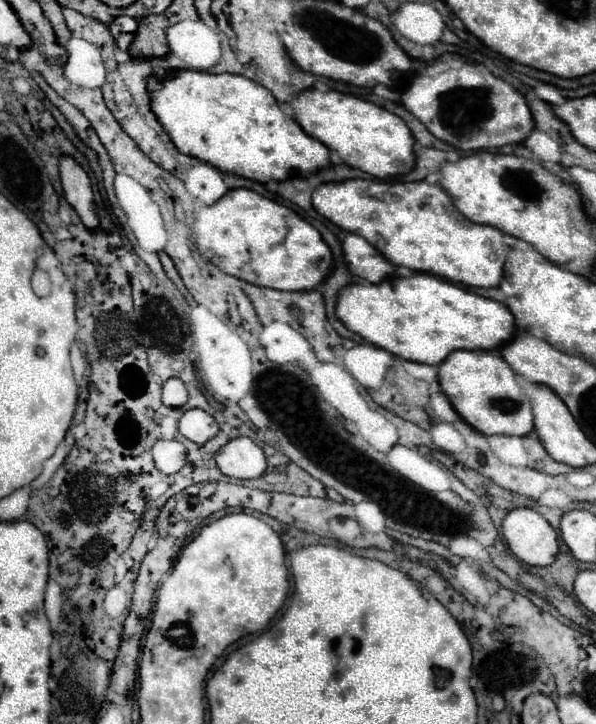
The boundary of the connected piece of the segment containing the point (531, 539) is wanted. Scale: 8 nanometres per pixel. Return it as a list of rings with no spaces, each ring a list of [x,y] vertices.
[[[512,509],[502,521],[503,537],[518,560],[546,567],[558,553],[558,535],[534,509]]]

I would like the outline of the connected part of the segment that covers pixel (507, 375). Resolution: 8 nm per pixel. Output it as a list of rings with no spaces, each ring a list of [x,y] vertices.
[[[454,351],[440,365],[440,389],[454,409],[482,435],[528,435],[534,431],[530,399],[522,393],[516,373],[498,351]]]

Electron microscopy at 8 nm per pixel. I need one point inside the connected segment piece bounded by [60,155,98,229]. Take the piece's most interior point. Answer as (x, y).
(75, 182)

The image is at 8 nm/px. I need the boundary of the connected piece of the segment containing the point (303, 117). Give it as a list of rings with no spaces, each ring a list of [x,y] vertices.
[[[302,91],[290,103],[294,119],[314,139],[322,141],[328,149],[336,151],[342,161],[354,169],[360,169],[376,179],[390,179],[414,169],[414,137],[408,125],[394,113],[378,107],[370,101],[354,95],[342,95],[338,91]]]

